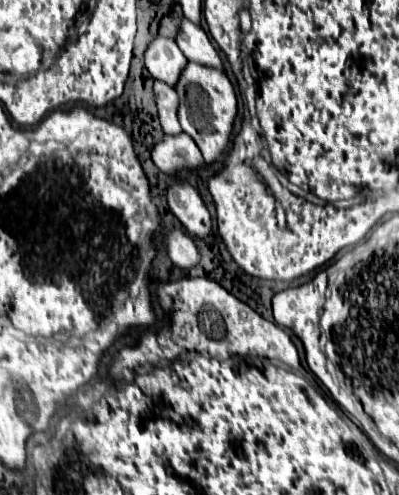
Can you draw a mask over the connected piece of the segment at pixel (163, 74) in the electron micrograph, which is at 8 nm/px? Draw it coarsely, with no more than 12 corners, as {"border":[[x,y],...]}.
{"border":[[156,37],[146,49],[146,69],[170,87],[186,57],[174,39]]}

